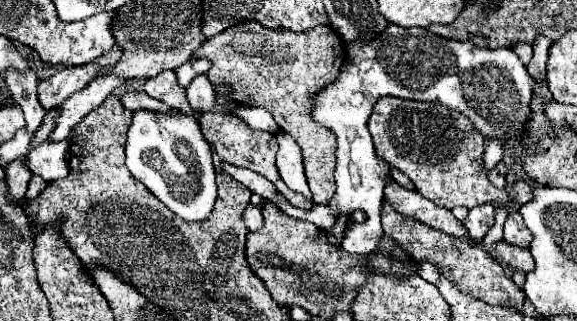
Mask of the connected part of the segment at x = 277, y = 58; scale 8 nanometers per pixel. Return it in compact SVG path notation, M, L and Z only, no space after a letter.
M254 20L230 26L222 34L208 38L206 44L196 50L196 58L210 58L212 62L208 70L212 86L222 82L230 84L238 104L266 108L272 112L276 124L296 140L302 148L312 200L318 204L328 204L336 192L336 134L314 122L310 112L312 96L338 78L346 60L344 50L342 40L330 26L316 26L314 30L296 34L290 30L272 30Z

